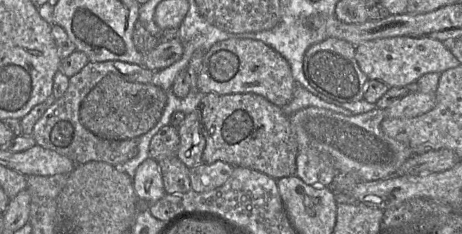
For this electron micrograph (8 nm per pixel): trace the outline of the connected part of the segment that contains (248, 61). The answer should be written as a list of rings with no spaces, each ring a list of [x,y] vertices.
[[[229,38],[204,53],[197,85],[203,94],[254,93],[282,108],[291,101],[296,82],[287,60],[267,44],[255,39]]]

